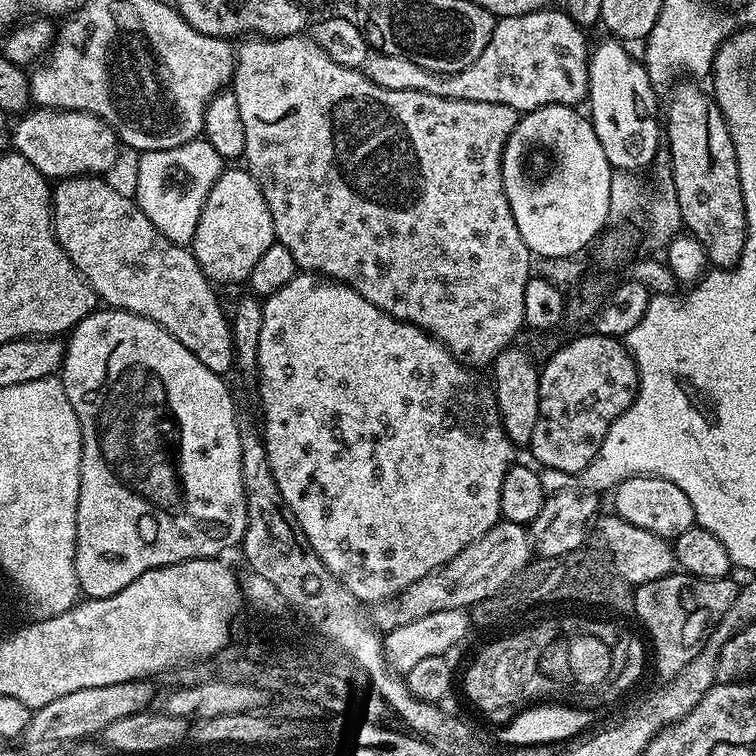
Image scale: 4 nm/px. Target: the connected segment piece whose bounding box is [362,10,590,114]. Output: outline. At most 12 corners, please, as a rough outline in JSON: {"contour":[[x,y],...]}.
{"contour":[[567,11],[497,19],[461,72],[376,52],[374,86],[523,114],[588,95]]}

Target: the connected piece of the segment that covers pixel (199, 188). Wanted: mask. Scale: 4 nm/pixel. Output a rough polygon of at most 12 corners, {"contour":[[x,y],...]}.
{"contour":[[197,138],[139,153],[134,199],[191,245],[226,161]]}

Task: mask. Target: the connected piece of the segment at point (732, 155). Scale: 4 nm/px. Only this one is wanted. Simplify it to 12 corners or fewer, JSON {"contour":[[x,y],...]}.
{"contour":[[677,83],[666,145],[683,227],[731,268],[746,210],[715,99]]}

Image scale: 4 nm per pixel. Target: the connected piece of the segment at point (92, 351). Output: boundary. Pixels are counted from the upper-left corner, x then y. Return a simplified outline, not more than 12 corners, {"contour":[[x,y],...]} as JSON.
{"contour":[[105,307],[58,378],[97,600],[246,530],[238,407]]}

